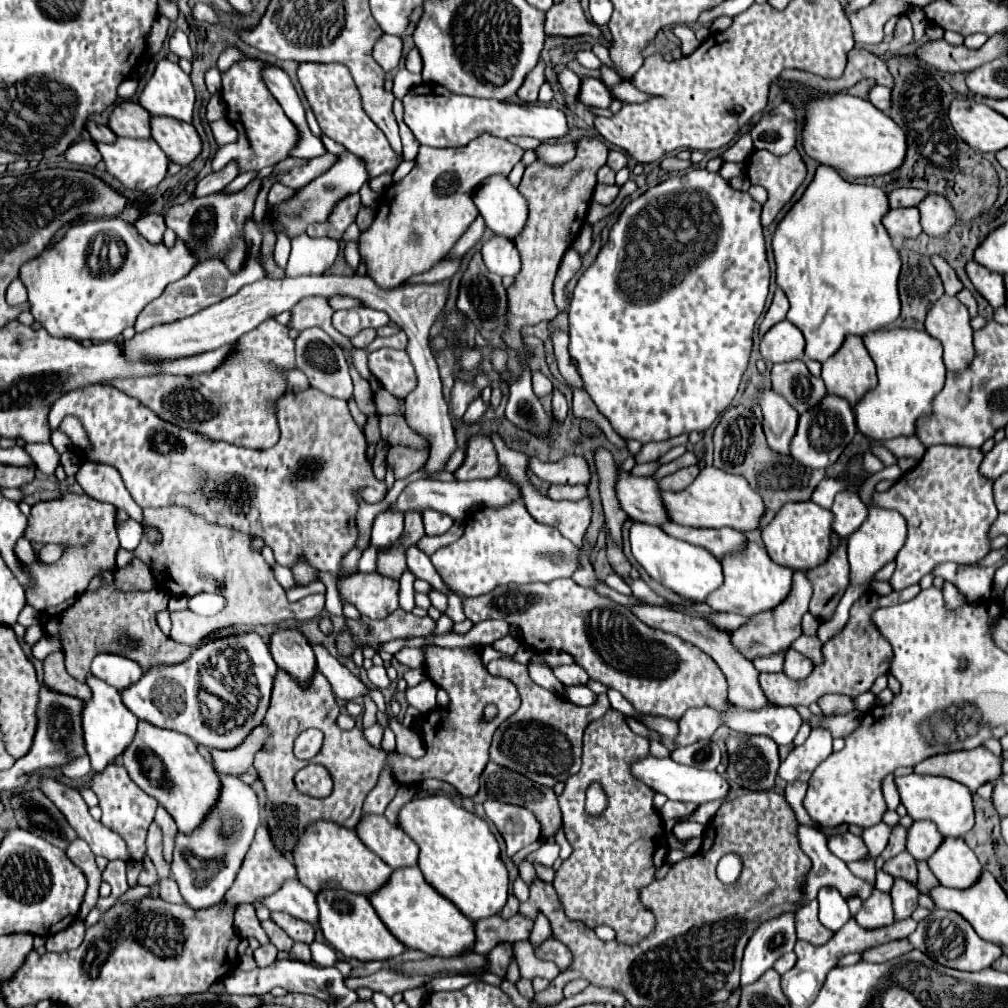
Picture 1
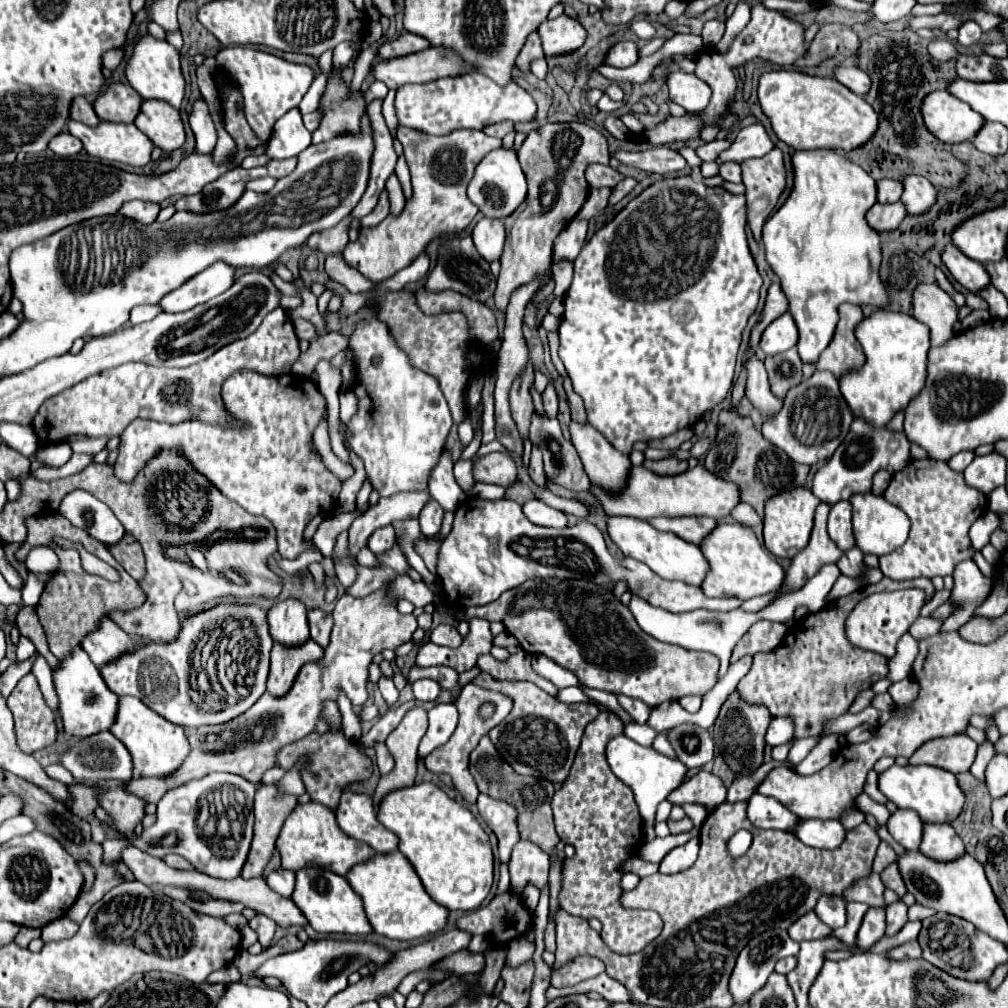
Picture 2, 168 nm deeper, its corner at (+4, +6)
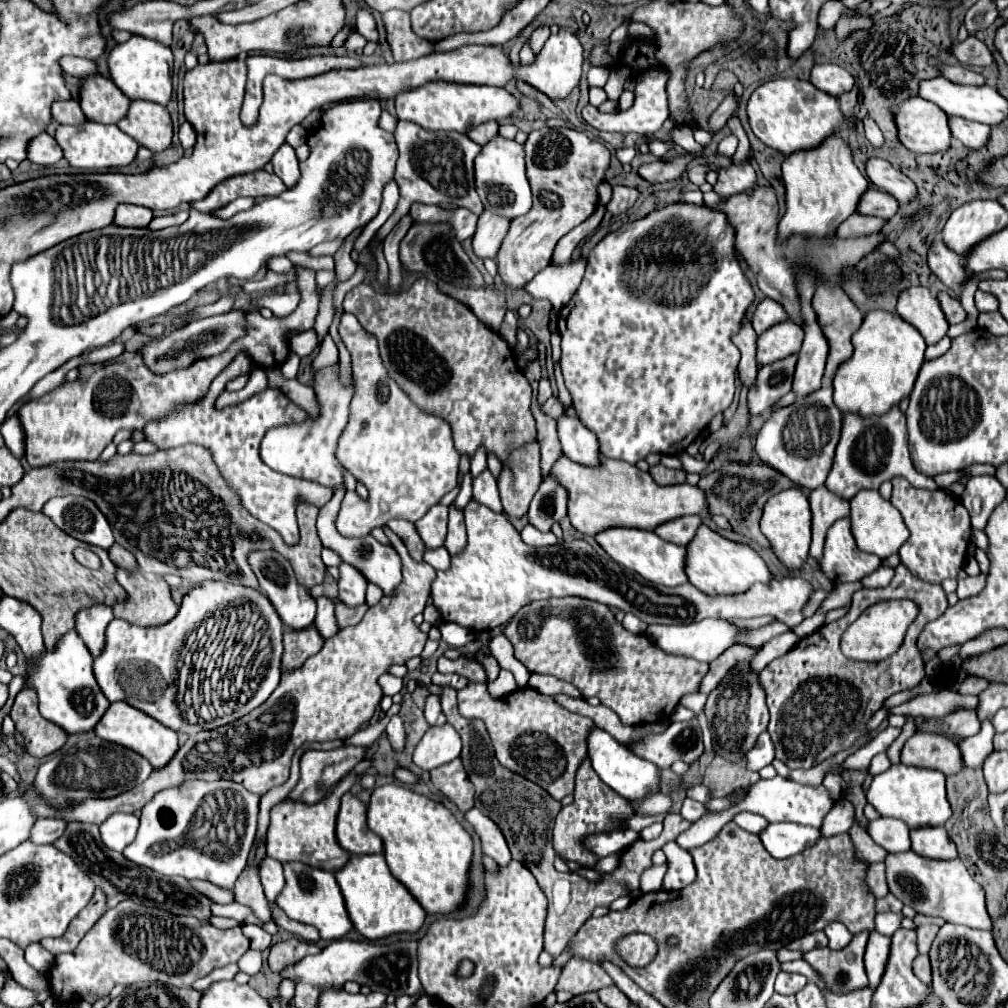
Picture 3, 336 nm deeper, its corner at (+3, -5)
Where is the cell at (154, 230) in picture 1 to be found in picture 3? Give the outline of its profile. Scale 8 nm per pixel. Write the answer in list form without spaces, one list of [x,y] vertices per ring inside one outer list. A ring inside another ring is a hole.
[[[122,203],[116,209],[116,217],[114,217],[114,225],[118,227],[146,227],[152,221],[152,211],[140,205],[128,205]]]

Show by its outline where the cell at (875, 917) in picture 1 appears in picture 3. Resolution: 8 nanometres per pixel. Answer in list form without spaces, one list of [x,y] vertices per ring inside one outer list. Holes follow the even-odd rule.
[[[878,931],[870,933],[870,939],[866,945],[866,955],[864,955],[870,989],[878,987],[878,981],[882,979],[882,973],[886,969],[888,955],[890,955],[890,937],[880,935]]]

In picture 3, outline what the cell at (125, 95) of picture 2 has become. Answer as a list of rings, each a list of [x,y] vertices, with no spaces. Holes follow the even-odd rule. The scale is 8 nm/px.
[[[96,73],[80,81],[80,107],[86,119],[98,123],[116,123],[126,117],[130,99],[104,75]]]

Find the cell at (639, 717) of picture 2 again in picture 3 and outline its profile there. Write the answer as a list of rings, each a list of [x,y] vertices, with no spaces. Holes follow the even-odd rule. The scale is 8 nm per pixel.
[[[530,675],[528,687],[534,687],[540,693],[546,693],[546,695],[564,693],[564,695],[570,695],[570,697],[576,697],[576,699],[586,699],[590,705],[600,705],[600,701],[596,697],[584,697],[574,685],[570,685],[566,681],[560,681],[556,677],[552,677],[552,675]]]

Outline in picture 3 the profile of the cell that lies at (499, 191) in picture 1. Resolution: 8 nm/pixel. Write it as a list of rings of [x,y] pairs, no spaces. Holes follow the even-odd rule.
[[[502,135],[492,137],[486,145],[482,145],[482,153],[478,153],[478,157],[474,159],[474,173],[476,191],[486,209],[508,219],[526,215],[532,205],[532,197],[524,167],[524,145],[516,143],[514,139],[504,139]]]

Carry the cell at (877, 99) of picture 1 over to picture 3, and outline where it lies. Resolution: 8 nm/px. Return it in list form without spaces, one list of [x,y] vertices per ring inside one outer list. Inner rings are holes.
[[[822,63],[822,65],[812,67],[810,83],[820,91],[838,97],[842,91],[852,89],[854,79],[846,69],[842,69],[838,65],[832,65],[832,63]]]

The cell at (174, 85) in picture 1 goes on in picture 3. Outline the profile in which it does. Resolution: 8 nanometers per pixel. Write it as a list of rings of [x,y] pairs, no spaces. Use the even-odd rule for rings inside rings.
[[[132,35],[124,43],[116,43],[108,51],[108,71],[116,87],[130,99],[144,99],[160,105],[168,105],[172,95],[172,51],[160,41]]]

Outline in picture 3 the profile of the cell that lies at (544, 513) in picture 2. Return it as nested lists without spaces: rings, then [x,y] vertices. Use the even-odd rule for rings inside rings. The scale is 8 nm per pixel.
[[[526,525],[522,531],[520,531],[520,537],[526,545],[530,547],[550,547],[554,545],[558,539],[554,533],[540,533],[538,529],[534,529],[532,525]]]

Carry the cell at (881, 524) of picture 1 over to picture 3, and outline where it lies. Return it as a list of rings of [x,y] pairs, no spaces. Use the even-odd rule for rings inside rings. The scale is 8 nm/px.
[[[864,489],[862,493],[854,495],[854,501],[850,501],[850,521],[852,521],[852,533],[858,549],[862,549],[864,553],[878,555],[880,559],[886,559],[892,553],[898,553],[898,549],[906,543],[910,535],[902,521],[900,511],[894,509],[890,501],[882,499],[878,491]]]

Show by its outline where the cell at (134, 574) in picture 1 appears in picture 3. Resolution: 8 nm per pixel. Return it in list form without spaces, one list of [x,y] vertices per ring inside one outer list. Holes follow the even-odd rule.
[[[114,545],[114,547],[110,547],[110,559],[114,561],[114,565],[116,567],[120,567],[120,569],[126,569],[126,571],[134,571],[136,569],[136,559],[132,557],[132,553],[130,551],[126,551],[124,547],[120,547],[120,545]]]

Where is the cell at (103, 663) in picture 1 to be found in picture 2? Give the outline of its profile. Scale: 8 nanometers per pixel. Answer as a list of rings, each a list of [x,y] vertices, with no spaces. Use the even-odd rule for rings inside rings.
[[[103,618],[99,628],[81,642],[81,648],[89,654],[97,668],[113,662],[113,658],[119,658],[121,654],[129,654],[133,646],[135,640],[125,634],[111,618]]]

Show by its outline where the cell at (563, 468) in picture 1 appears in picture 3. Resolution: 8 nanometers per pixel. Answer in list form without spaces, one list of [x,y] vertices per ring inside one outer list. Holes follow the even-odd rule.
[[[576,255],[564,265],[548,265],[526,285],[526,291],[536,299],[552,299],[554,311],[560,311],[576,293],[584,267],[586,259],[582,255]]]

